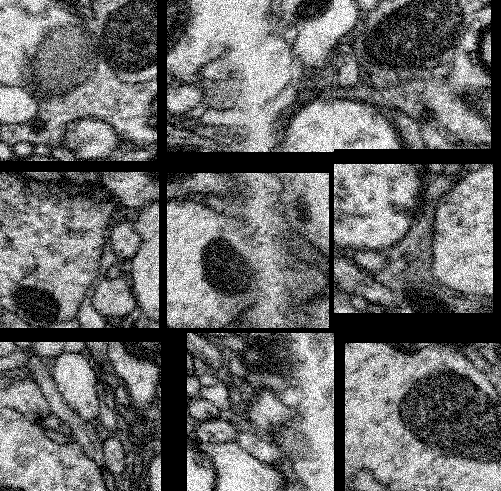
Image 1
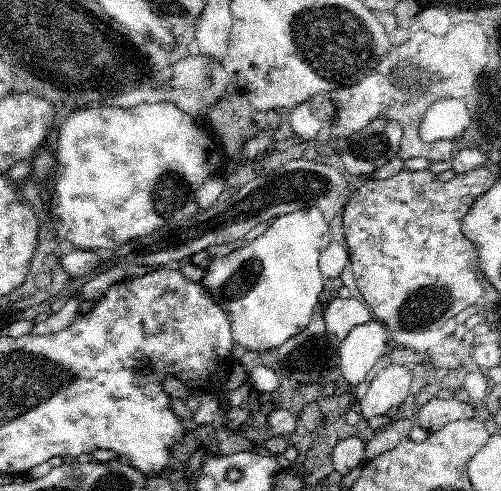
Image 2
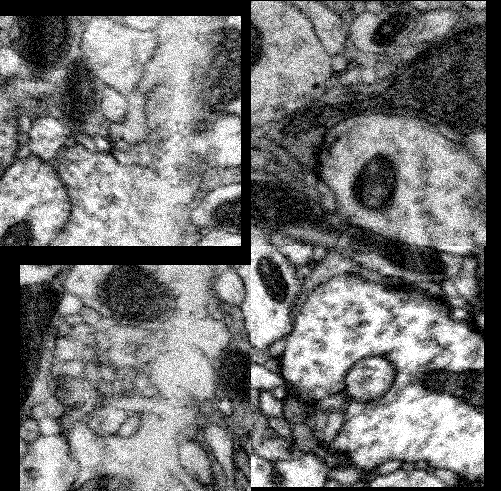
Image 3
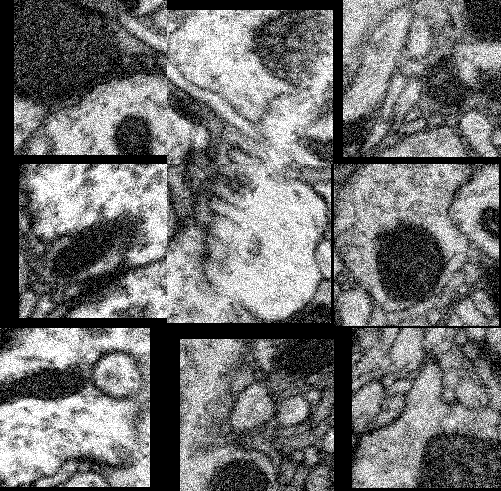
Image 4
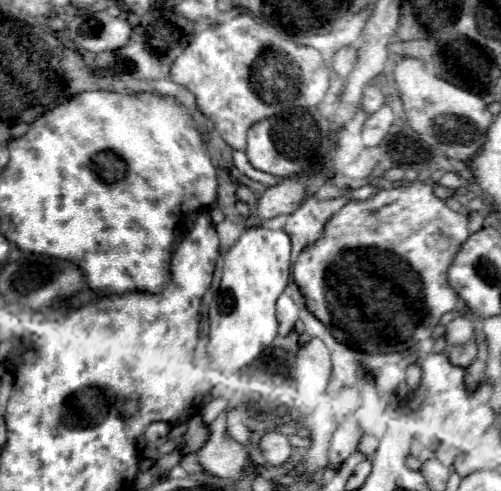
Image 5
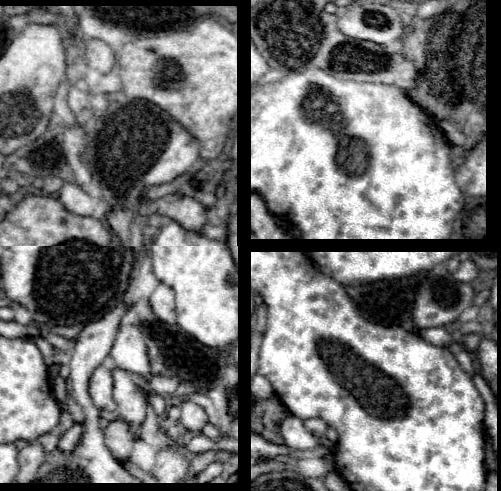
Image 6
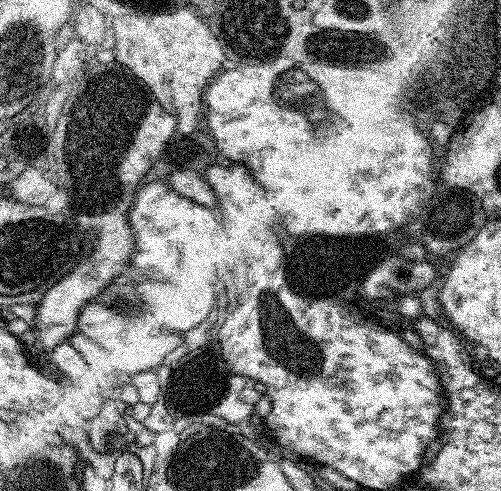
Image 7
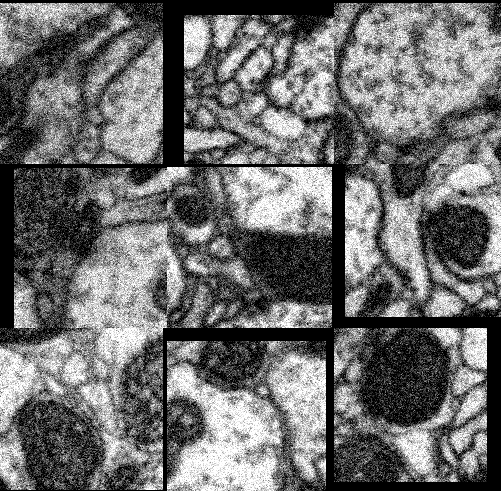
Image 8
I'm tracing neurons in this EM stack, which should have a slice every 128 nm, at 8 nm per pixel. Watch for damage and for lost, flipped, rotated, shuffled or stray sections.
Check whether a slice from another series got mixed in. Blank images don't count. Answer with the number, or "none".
none

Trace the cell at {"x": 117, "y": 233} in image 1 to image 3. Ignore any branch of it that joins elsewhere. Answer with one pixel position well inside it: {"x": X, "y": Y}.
{"x": 230, "y": 289}

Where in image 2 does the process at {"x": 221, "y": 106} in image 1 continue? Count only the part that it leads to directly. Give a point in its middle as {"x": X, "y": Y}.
{"x": 237, "y": 122}

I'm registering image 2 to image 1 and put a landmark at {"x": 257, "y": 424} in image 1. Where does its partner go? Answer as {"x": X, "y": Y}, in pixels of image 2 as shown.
{"x": 219, "y": 430}

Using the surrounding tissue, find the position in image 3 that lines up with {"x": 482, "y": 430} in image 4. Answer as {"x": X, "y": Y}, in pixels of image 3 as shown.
{"x": 92, "y": 464}

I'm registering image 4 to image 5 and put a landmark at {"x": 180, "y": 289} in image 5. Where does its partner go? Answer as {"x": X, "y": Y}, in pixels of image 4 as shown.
{"x": 186, "y": 242}

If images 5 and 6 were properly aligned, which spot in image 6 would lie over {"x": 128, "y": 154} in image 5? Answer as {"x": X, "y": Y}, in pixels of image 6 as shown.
{"x": 335, "y": 149}

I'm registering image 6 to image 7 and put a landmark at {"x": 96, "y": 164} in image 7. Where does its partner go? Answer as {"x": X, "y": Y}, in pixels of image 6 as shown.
{"x": 116, "y": 189}

